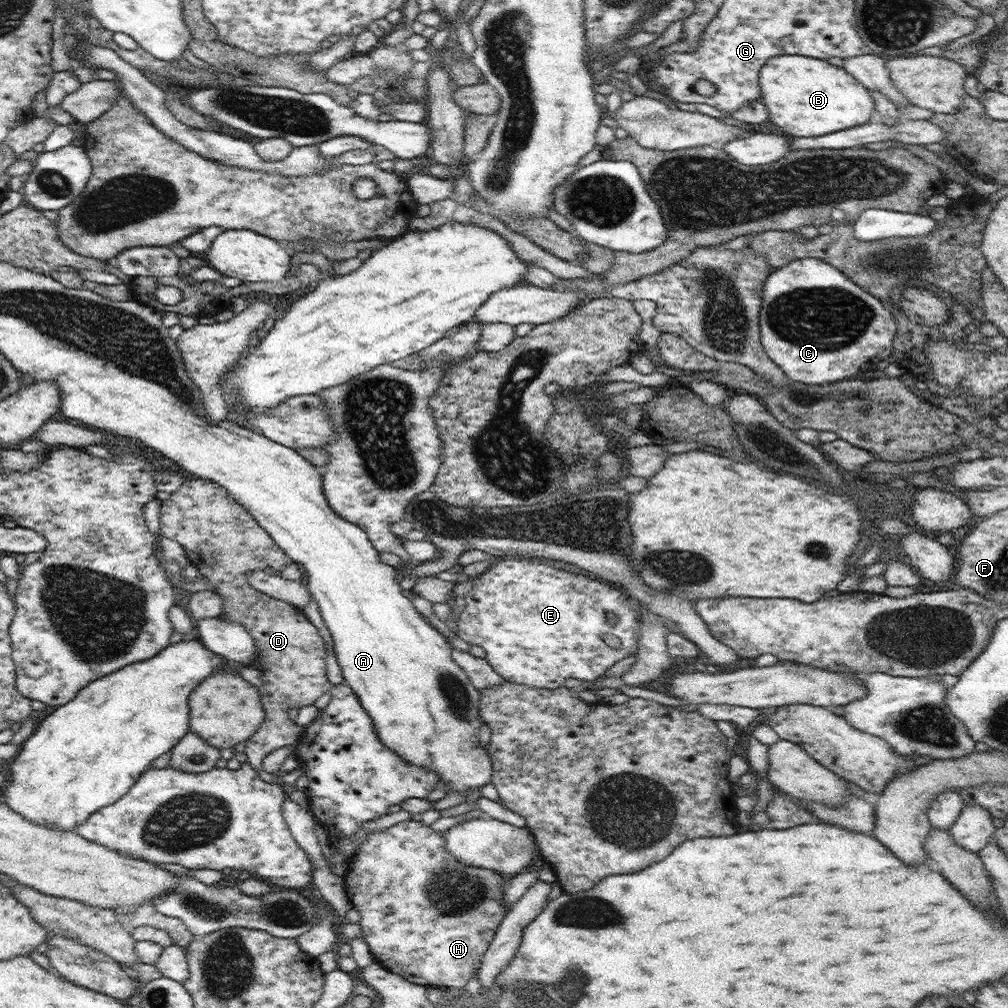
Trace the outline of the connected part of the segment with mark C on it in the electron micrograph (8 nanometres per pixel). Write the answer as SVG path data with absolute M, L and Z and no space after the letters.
M817 258L793 260L783 267L772 270L763 286L762 310L760 310L760 336L762 336L763 348L766 354L772 359L772 362L775 362L784 371L787 380L805 382L811 385L822 385L852 378L854 374L855 376L864 376L876 370L876 365L879 362L892 355L892 342L896 333L896 319L894 319L894 315L890 311L884 308L882 301L876 298L876 296L872 296L870 292L866 292L866 290L860 288L855 282L852 282L844 272L840 272L840 269L823 260Z

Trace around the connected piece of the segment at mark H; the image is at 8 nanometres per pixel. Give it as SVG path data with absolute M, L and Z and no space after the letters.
M412 819L366 834L348 863L346 894L360 912L362 937L375 960L414 984L443 989L465 987L472 973L479 971L482 957L508 913L501 873L462 864L448 852L442 834Z

